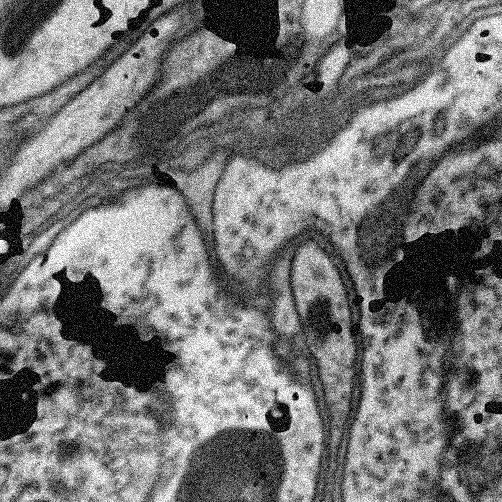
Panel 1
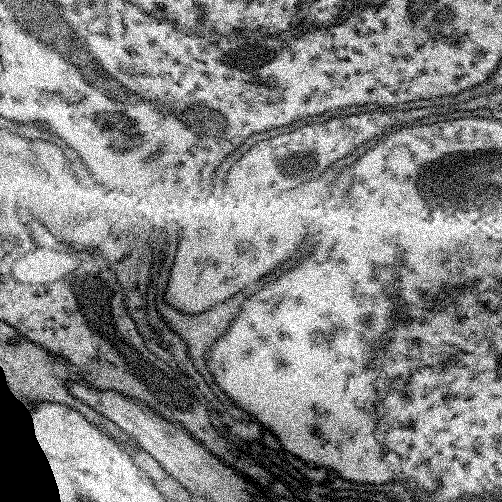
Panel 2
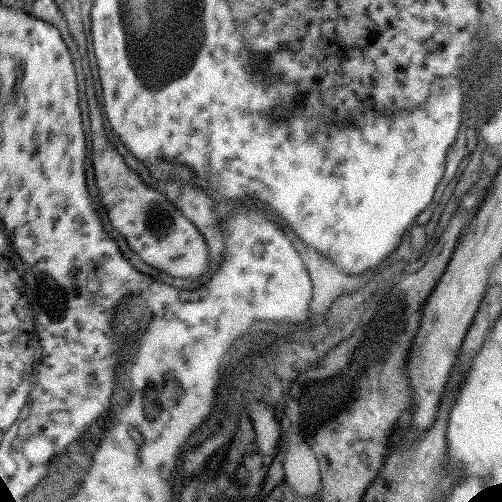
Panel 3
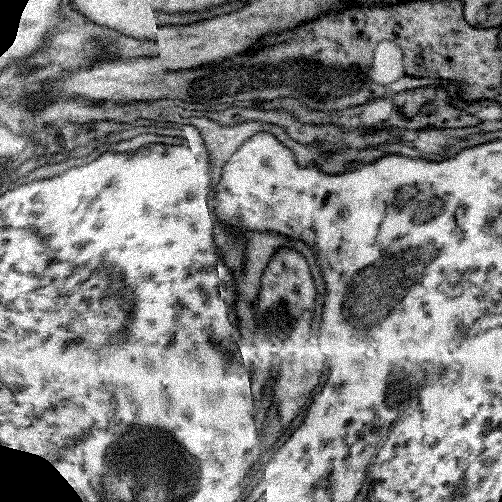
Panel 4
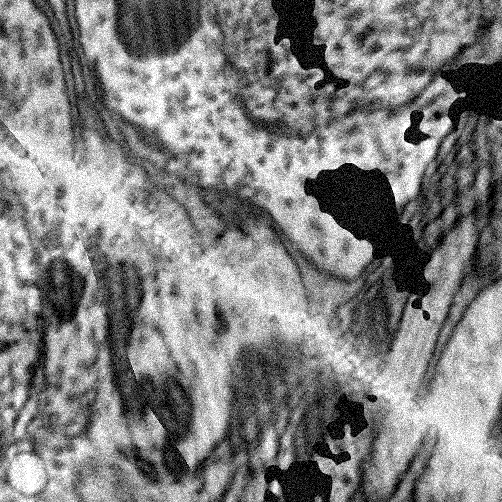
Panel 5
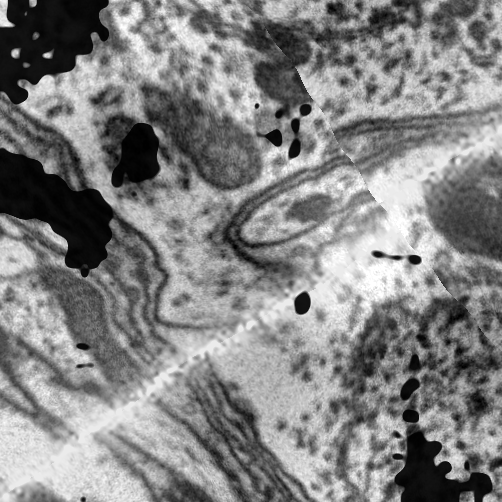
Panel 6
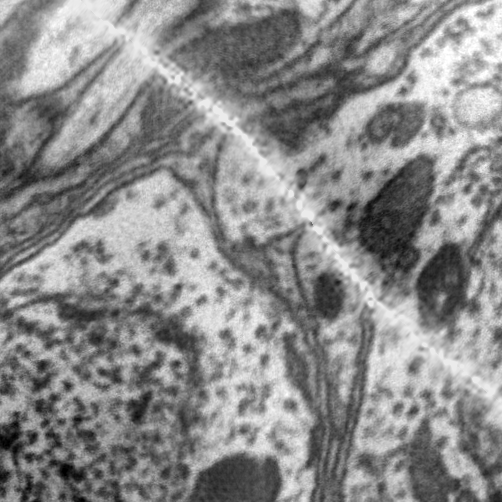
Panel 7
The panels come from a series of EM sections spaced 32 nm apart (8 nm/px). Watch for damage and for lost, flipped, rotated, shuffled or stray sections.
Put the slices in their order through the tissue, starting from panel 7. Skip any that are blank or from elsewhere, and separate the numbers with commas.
7, 5, 4, 6, 1, 3, 2

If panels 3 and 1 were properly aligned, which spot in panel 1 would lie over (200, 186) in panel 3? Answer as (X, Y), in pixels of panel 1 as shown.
(272, 334)

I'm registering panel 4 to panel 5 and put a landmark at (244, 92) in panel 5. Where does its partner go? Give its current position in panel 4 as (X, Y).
(113, 340)

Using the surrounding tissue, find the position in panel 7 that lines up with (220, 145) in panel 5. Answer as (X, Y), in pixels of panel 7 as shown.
(237, 332)

